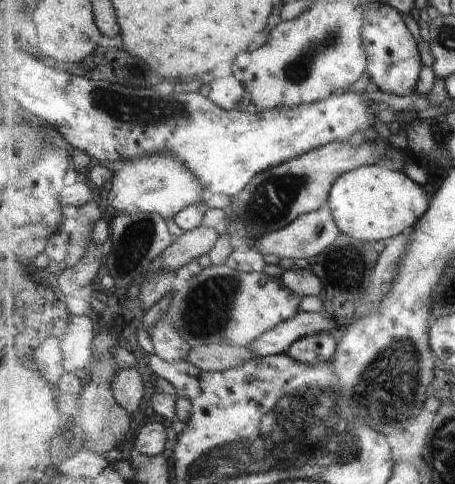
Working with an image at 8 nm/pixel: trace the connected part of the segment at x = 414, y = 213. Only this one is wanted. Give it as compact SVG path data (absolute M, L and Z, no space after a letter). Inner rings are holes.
M375 164L341 176L333 186L328 204L342 233L364 241L387 242L414 230L429 212L431 201L426 189L403 170Z

